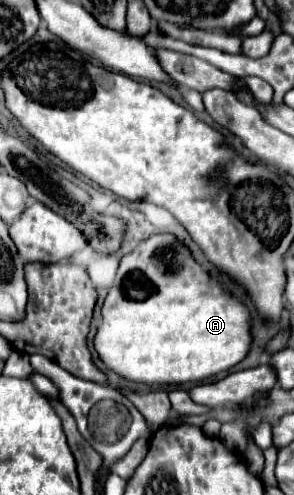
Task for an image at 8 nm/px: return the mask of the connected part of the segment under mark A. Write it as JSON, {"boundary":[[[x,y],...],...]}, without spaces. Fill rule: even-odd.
{"boundary":[[[154,234],[146,240],[142,240],[132,252],[124,254],[120,260],[120,268],[116,272],[114,284],[104,300],[102,306],[102,324],[98,326],[98,334],[96,334],[96,352],[100,354],[102,362],[112,368],[116,374],[120,374],[126,380],[132,382],[144,382],[144,384],[182,384],[182,382],[200,382],[206,380],[210,376],[216,376],[220,372],[230,370],[232,366],[236,366],[238,362],[242,362],[252,346],[252,316],[250,310],[238,302],[238,298],[234,298],[226,288],[222,288],[218,282],[212,282],[210,274],[192,258],[190,250],[174,236],[174,234]]]}

